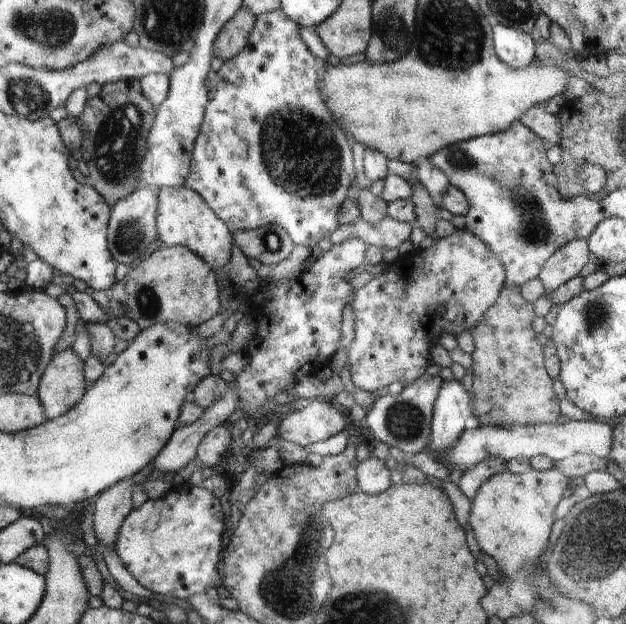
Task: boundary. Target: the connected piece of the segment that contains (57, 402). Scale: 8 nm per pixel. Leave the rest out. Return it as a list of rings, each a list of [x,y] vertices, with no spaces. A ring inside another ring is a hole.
[[[74,348],[60,352],[50,363],[38,394],[45,404],[48,421],[72,411],[89,394],[86,363]]]

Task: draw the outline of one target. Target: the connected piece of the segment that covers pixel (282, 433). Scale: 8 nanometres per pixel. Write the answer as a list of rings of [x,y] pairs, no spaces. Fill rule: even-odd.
[[[313,399],[302,410],[279,419],[278,434],[282,440],[308,446],[312,442],[326,441],[344,430],[344,426],[344,416],[332,406],[331,400]]]

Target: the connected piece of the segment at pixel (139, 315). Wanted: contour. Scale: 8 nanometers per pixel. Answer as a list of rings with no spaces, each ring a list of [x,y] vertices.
[[[163,245],[130,270],[112,290],[111,312],[114,316],[133,318],[143,329],[169,322],[186,326],[204,324],[218,316],[221,308],[217,271],[209,261],[184,245]]]

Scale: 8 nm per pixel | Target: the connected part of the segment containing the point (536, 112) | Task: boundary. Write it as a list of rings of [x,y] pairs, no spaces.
[[[534,104],[525,112],[520,122],[533,129],[542,140],[546,140],[551,145],[561,142],[561,118],[550,113],[543,104]]]

